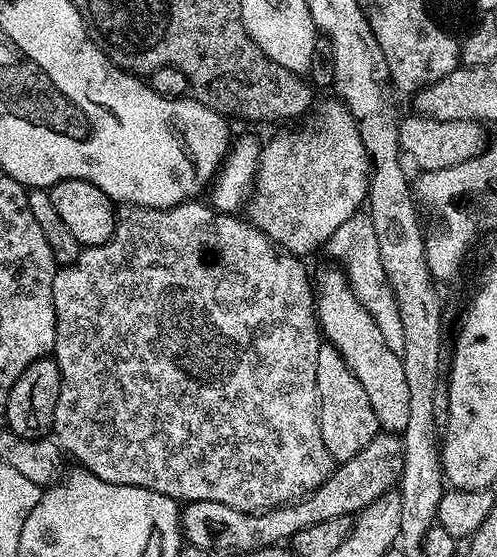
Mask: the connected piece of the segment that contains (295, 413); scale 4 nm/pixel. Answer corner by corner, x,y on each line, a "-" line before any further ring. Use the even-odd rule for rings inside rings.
192,199
168,209
147,209
143,205
124,208
107,242
86,246
72,265
57,269
52,285
56,311
53,356
61,371
61,395
57,395
53,437
68,458
76,457
82,468
114,485
155,489
180,503
216,501
237,511
258,513
312,493
331,477
337,464
325,451
319,426
317,351
321,330
315,312
315,290
298,256
284,250
246,220
238,221
238,216
220,213
201,202

